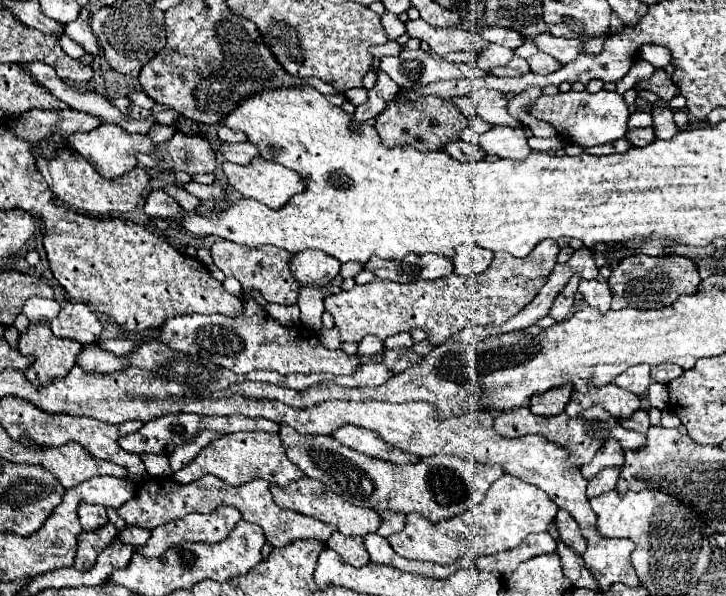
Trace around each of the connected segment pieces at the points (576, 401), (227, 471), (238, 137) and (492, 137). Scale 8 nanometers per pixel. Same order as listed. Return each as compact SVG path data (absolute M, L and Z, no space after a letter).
M608 383L604 387L592 387L588 393L574 391L570 397L570 403L566 405L568 415L578 415L582 409L588 409L592 405L600 405L608 409L616 419L630 417L634 411L642 407L642 401L636 393L620 389L614 383Z
M242 431L242 433L232 433L232 435L226 435L222 439L212 441L212 445L206 445L206 449L202 449L190 465L176 471L172 475L172 479L186 485L186 483L200 479L204 473L214 475L214 477L218 477L234 487L244 485L250 479L266 479L270 483L288 485L288 483L304 477L304 473L298 469L298 465L288 461L280 437L276 433L264 433L264 431L250 431L250 433Z
M224 125L218 129L218 137L220 137L222 143L242 143L242 141L248 141L248 137L244 133L232 131L230 127L224 127Z
M494 125L486 133L480 135L478 145L488 153L500 159L524 159L530 155L530 147L522 127L504 127Z

